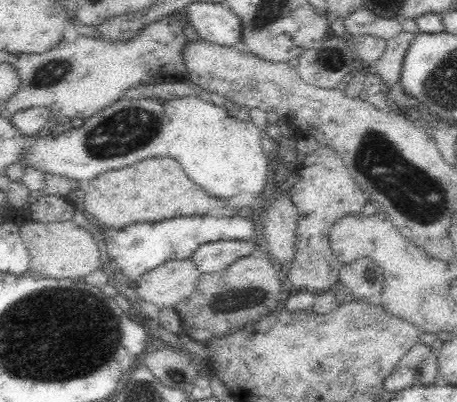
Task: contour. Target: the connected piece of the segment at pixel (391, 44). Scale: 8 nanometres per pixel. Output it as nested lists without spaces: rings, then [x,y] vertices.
[[[402,31],[397,36],[386,40],[386,50],[380,55],[375,64],[369,68],[387,84],[385,91],[389,94],[389,98],[394,101],[394,103],[389,104],[414,106],[414,108],[417,105],[417,101],[403,93],[401,87],[399,87],[399,74],[402,63],[415,36],[415,33]]]

